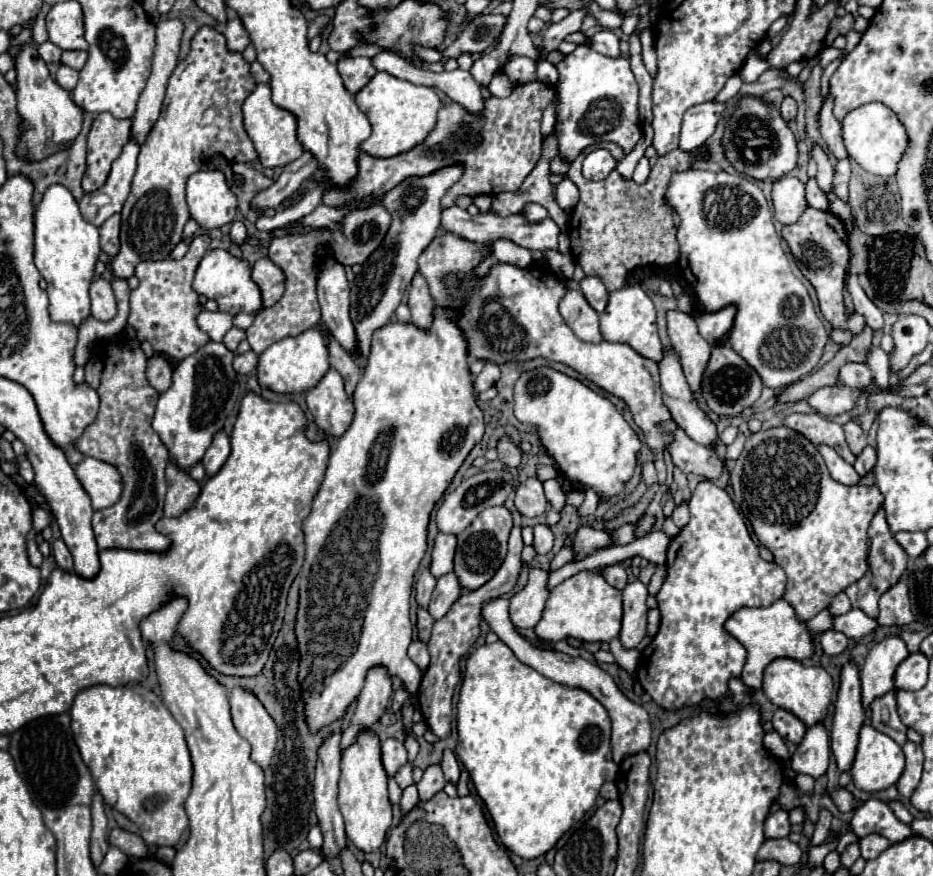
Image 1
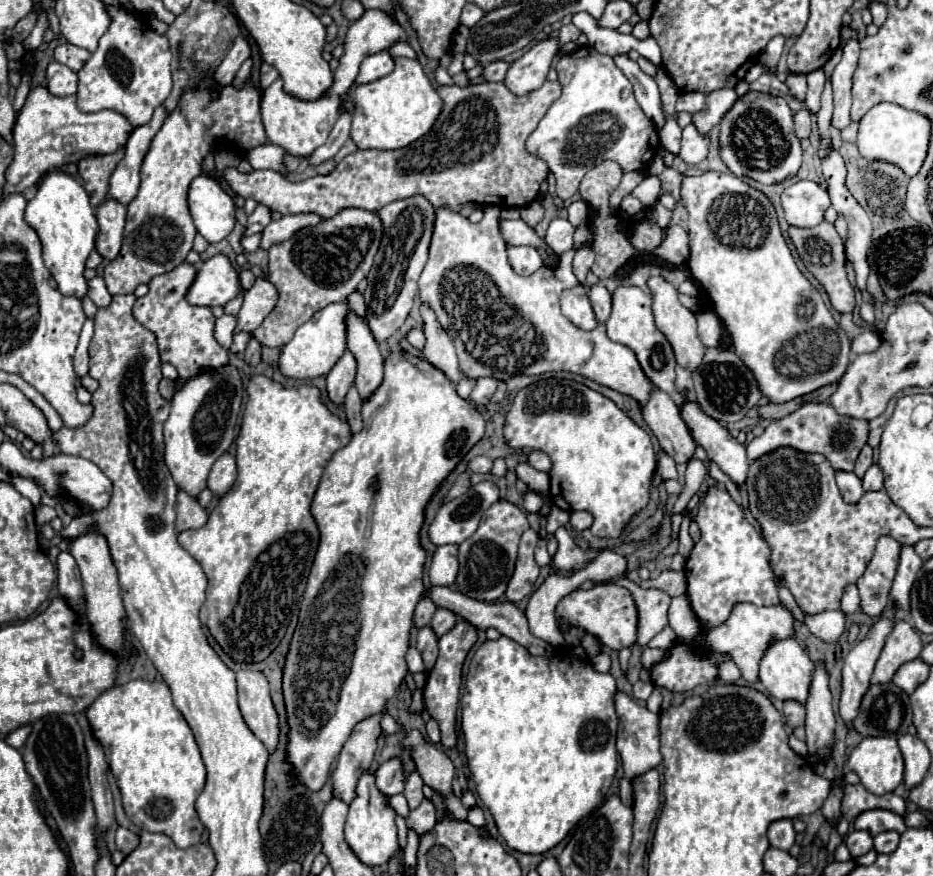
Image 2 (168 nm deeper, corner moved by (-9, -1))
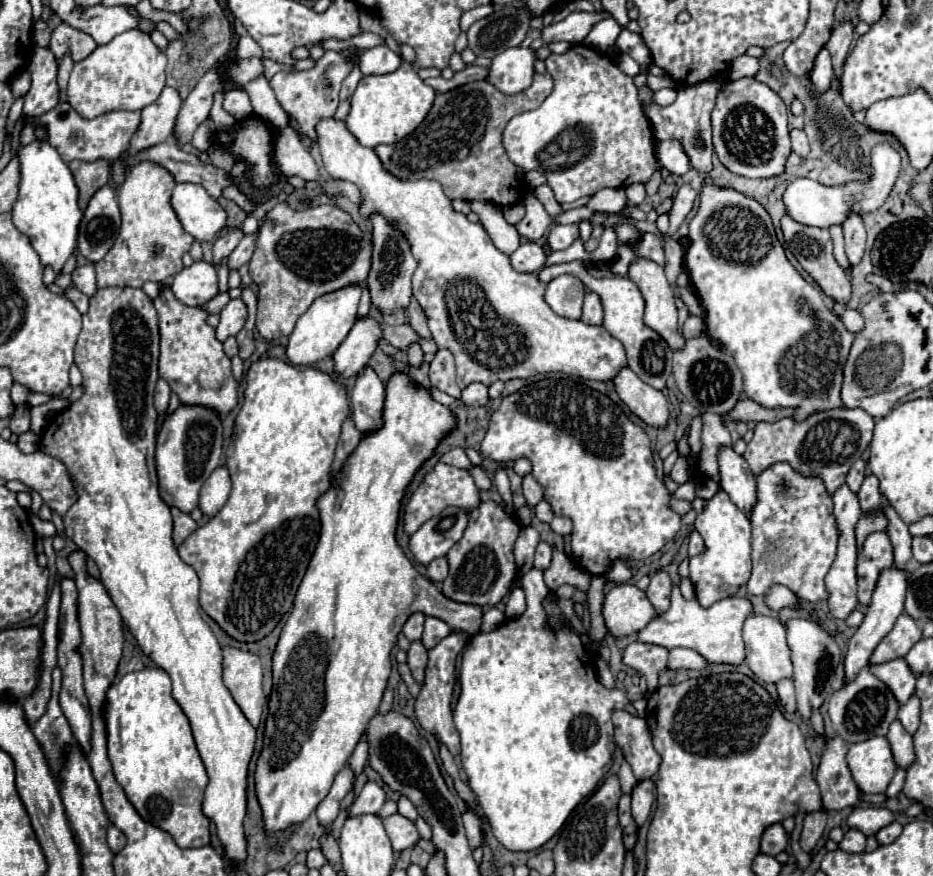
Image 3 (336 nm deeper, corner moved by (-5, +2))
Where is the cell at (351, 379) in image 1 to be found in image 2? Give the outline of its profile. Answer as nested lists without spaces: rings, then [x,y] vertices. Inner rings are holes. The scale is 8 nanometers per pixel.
[[[356,385],[350,387],[348,395],[346,395],[346,421],[352,429],[352,433],[358,433],[362,429],[362,419],[360,419],[360,405],[362,405],[362,399],[360,399],[360,393],[356,389]]]

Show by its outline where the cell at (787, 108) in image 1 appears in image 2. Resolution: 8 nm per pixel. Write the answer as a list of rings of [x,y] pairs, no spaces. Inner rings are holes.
[[[806,109],[798,111],[794,115],[794,129],[796,129],[796,135],[798,139],[804,139],[810,135],[810,129],[812,129],[812,121],[810,121],[810,113]]]

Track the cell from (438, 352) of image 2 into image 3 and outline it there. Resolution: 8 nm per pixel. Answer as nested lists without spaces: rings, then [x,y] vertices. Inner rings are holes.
[[[438,350],[430,364],[430,382],[434,388],[450,394],[452,398],[460,398],[460,388],[456,384],[454,358],[448,350]]]

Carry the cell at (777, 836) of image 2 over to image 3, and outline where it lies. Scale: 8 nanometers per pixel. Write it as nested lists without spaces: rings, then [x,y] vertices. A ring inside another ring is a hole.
[[[774,824],[774,826],[768,826],[764,832],[762,842],[760,842],[760,852],[768,856],[776,856],[786,848],[786,844],[788,844],[788,836],[782,824]]]

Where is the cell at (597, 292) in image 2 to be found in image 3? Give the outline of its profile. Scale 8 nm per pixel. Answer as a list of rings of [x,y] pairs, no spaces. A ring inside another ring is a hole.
[[[586,292],[580,320],[582,320],[584,324],[592,324],[592,326],[600,326],[600,324],[602,324],[602,304],[600,304],[598,294]]]

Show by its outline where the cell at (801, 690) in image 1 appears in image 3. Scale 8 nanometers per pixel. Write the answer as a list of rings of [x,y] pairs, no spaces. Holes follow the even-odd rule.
[[[750,614],[744,620],[742,638],[746,644],[746,662],[756,678],[776,684],[792,676],[790,650],[786,650],[786,630],[780,620],[762,614]]]

